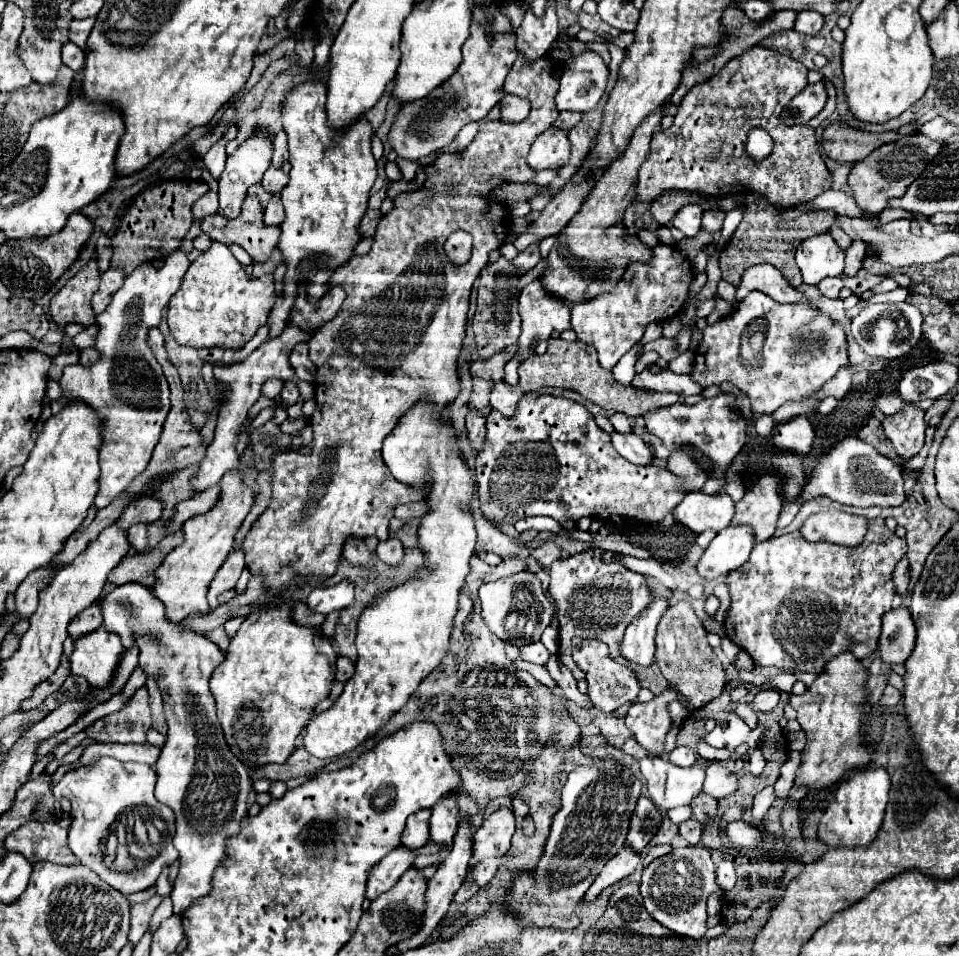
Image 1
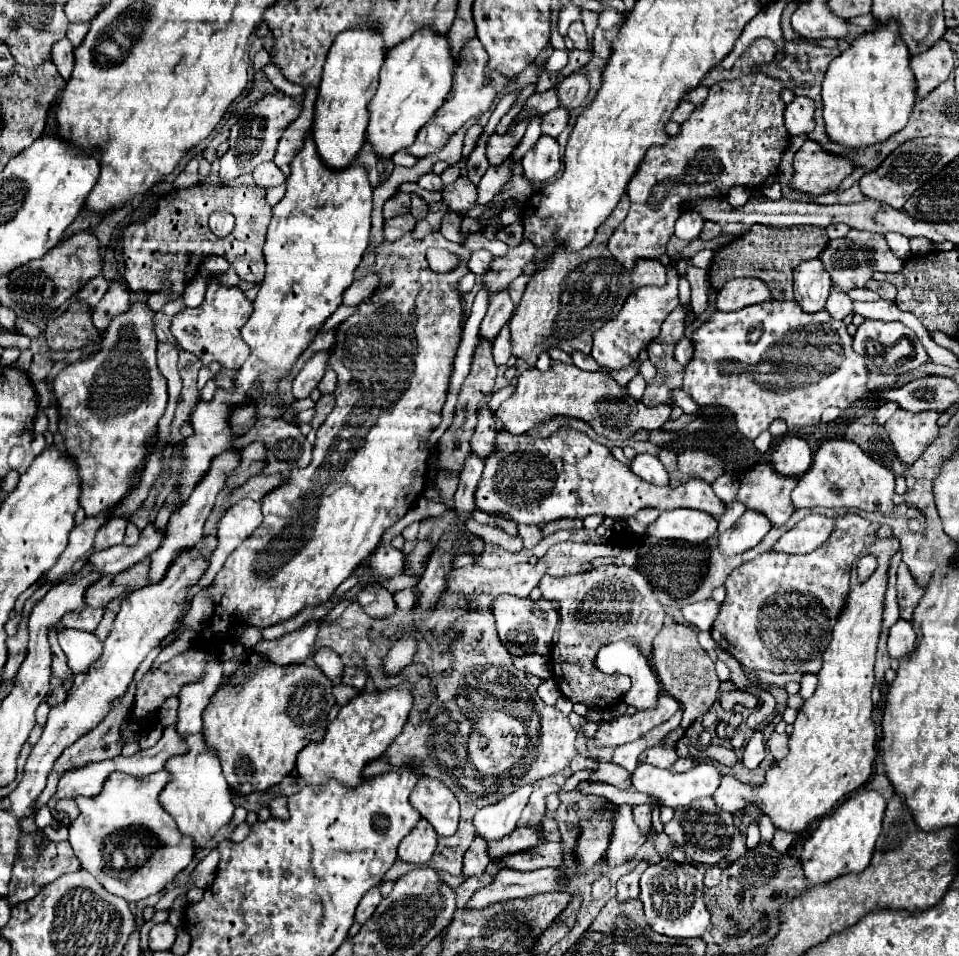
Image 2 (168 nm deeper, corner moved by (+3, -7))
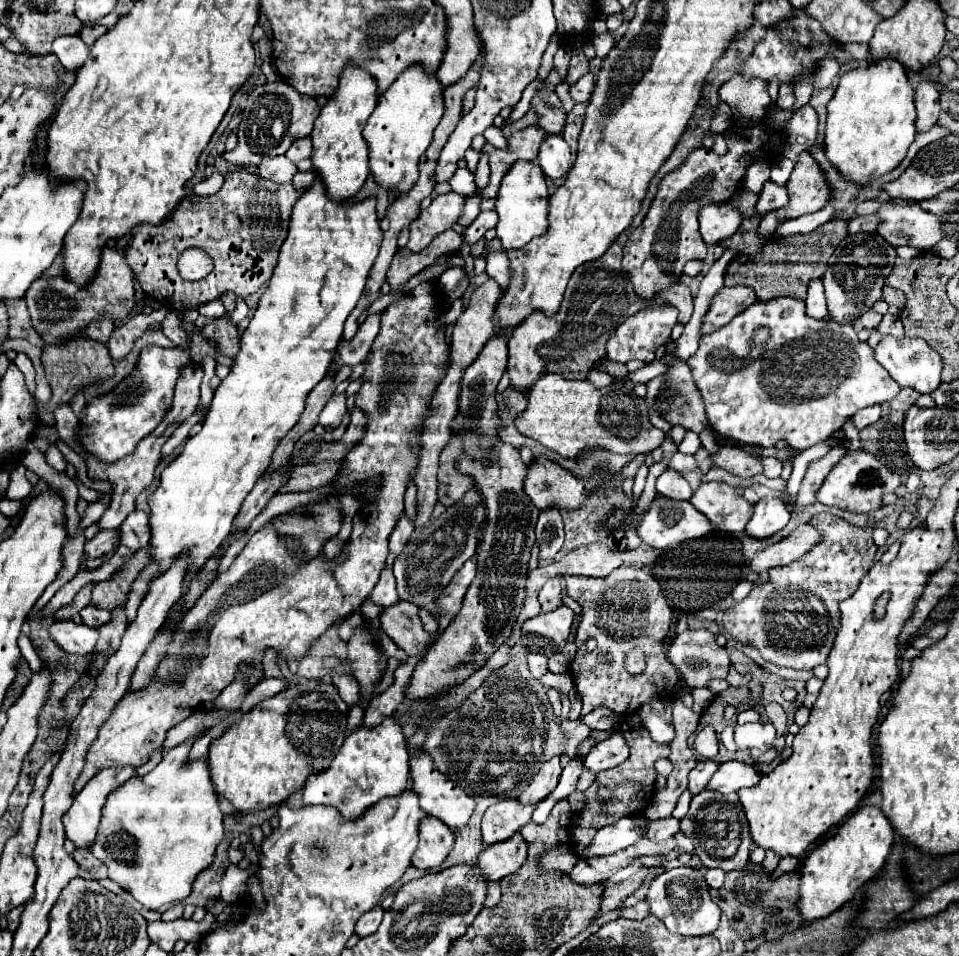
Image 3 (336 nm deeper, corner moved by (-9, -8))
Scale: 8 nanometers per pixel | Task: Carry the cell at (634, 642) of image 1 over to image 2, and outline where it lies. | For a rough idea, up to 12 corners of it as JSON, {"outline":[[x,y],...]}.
{"outline":[[630,641],[602,645],[602,673],[630,675],[624,695],[636,711],[658,705],[660,683]]}

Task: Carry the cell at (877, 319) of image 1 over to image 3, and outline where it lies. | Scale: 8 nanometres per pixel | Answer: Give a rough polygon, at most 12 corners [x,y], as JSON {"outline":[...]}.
{"outline":[[886,334],[876,360],[900,386],[930,394],[940,356],[922,338]]}

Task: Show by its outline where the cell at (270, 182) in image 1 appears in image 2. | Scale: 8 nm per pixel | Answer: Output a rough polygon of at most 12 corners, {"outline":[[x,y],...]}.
{"outline":[[274,161],[254,169],[254,183],[268,189],[284,183]]}

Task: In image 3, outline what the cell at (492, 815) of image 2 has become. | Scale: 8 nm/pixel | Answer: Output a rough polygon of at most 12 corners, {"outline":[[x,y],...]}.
{"outline":[[560,758],[544,762],[530,786],[516,798],[536,806],[556,788]]}

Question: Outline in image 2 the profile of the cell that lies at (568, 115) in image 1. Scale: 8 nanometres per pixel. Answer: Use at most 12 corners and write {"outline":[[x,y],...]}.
{"outline":[[566,109],[542,115],[542,133],[558,137],[568,123]]}

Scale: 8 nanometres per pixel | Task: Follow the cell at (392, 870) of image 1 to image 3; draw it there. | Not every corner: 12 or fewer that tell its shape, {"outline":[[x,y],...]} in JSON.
{"outline":[[382,906],[356,922],[356,934],[362,938],[374,934],[382,922]]}

